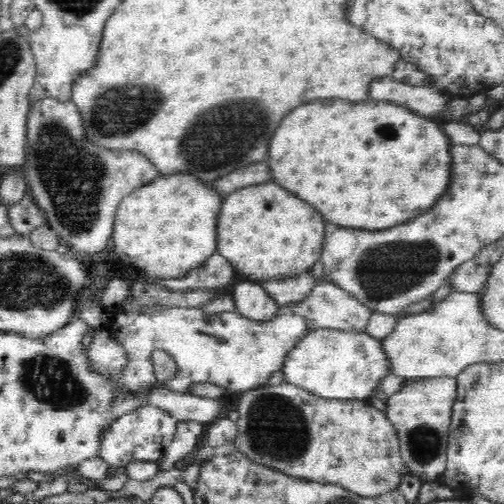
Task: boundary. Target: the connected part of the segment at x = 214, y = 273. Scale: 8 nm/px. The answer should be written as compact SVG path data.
M214 254L206 259L205 265L190 270L185 276L154 280L154 284L168 292L186 293L201 288L224 288L235 283L238 278L234 276L230 262L220 254Z

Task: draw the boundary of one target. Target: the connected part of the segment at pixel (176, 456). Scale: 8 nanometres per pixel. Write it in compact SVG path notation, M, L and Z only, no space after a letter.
M177 422L171 443L163 450L159 470L170 470L181 459L188 459L204 443L206 424Z

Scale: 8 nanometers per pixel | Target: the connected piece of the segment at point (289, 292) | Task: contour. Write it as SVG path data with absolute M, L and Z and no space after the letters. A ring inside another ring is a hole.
M303 273L292 279L262 281L260 285L279 307L284 307L302 302L316 283L311 273Z

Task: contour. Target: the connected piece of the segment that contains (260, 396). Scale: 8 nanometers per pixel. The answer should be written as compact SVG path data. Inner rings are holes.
M287 382L272 386L263 385L242 392L238 402L238 436L235 444L254 461L278 469L295 478L316 482L322 486L338 486L346 490L374 496L398 488L403 476L408 474L399 455L399 442L395 428L385 413L366 401L335 401L326 399L301 386Z

